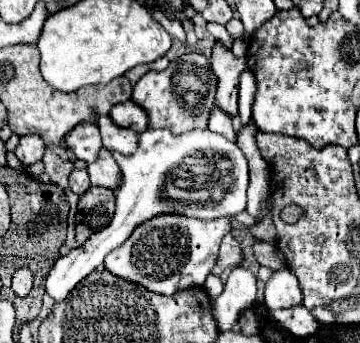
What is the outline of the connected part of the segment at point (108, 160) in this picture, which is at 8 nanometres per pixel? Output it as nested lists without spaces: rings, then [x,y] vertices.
[[[101,148],[101,154],[97,162],[87,164],[87,172],[91,178],[93,186],[103,186],[103,188],[115,188],[119,182],[119,166],[109,154],[109,150]]]

